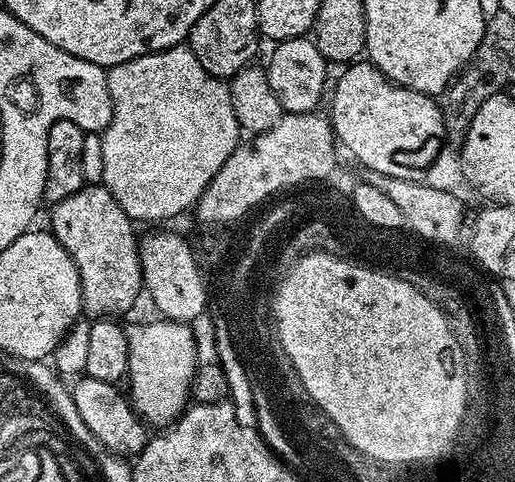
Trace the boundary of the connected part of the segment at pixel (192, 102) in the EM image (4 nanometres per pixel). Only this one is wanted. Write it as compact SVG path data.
M179 45L156 53L148 53L144 57L136 57L132 61L124 61L120 65L109 68L104 75L104 91L108 96L109 106L110 103L114 106L114 112L111 115L109 112L108 122L101 132L102 144L104 145L104 177L102 183L110 190L112 197L116 197L120 209L124 209L124 213L130 219L135 221L143 219L146 223L154 223L150 225L161 224L158 223L161 219L170 219L173 215L188 210L189 207L191 210L204 193L204 189L212 181L212 177L216 177L216 173L222 168L224 161L228 161L228 157L238 148L240 142L240 128L236 121L236 109L232 109L229 86L223 80L208 74L204 65L200 65L196 53L190 51L189 46Z

